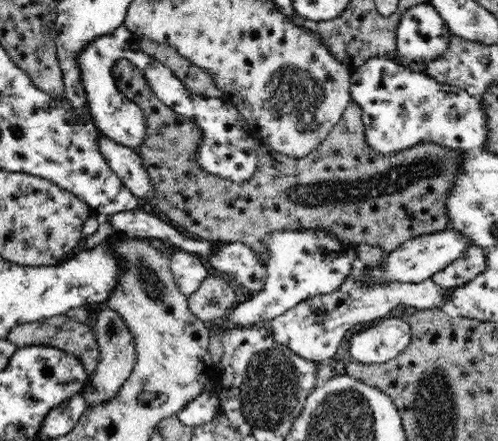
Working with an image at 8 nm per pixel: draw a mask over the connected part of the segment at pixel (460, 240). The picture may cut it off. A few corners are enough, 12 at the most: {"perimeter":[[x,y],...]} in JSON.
{"perimeter":[[454,230],[402,243],[357,282],[421,283],[470,246]]}

